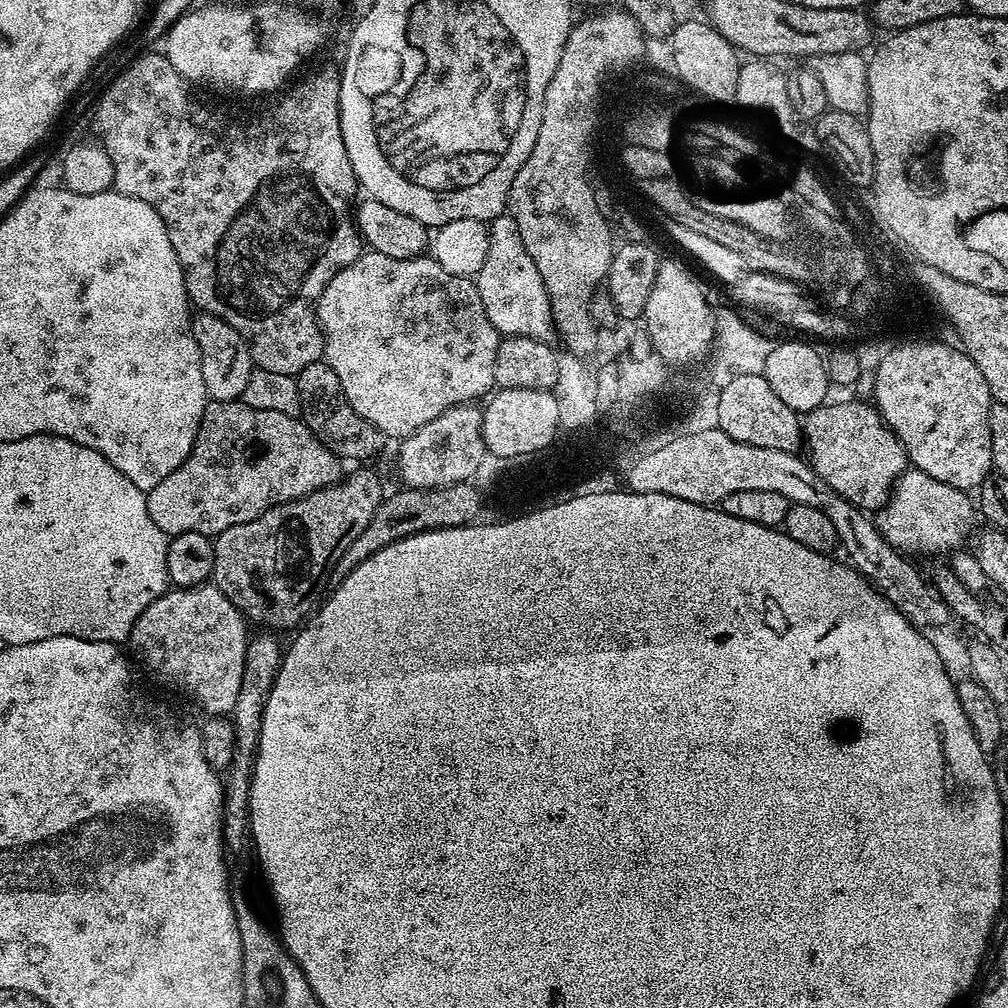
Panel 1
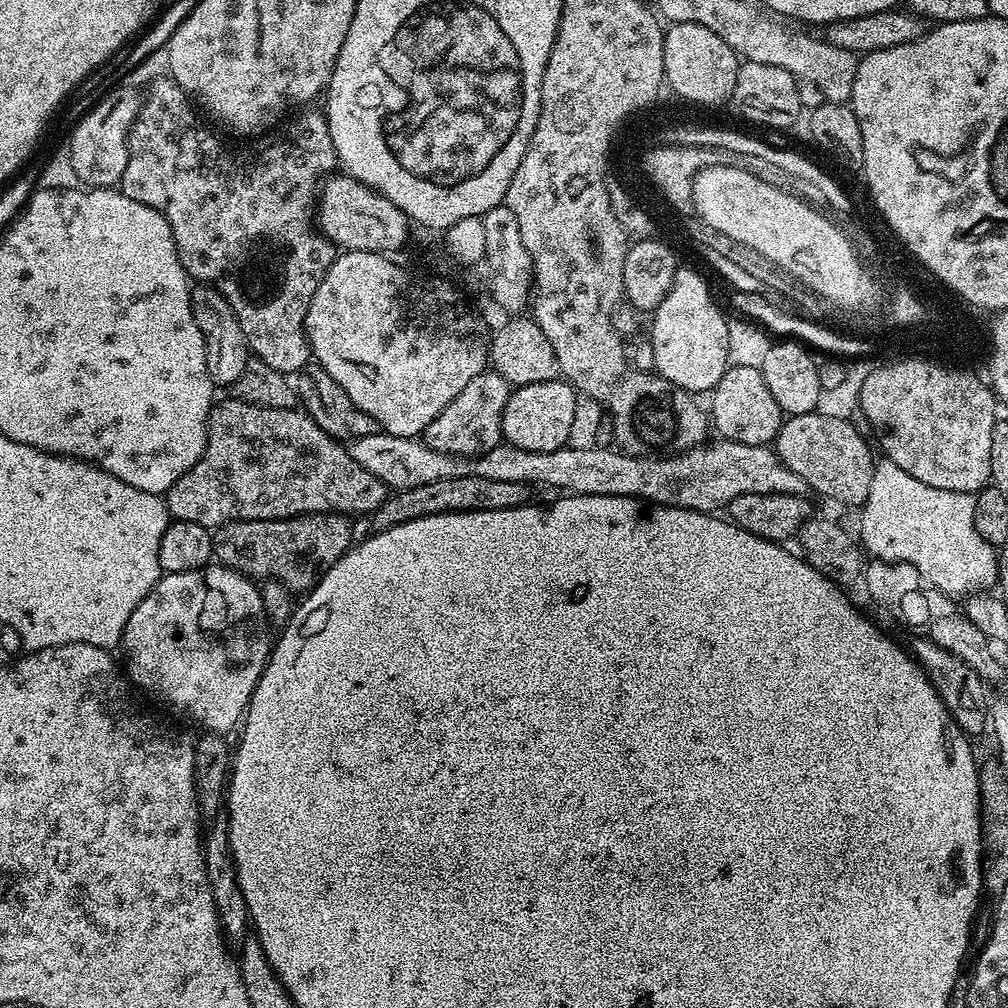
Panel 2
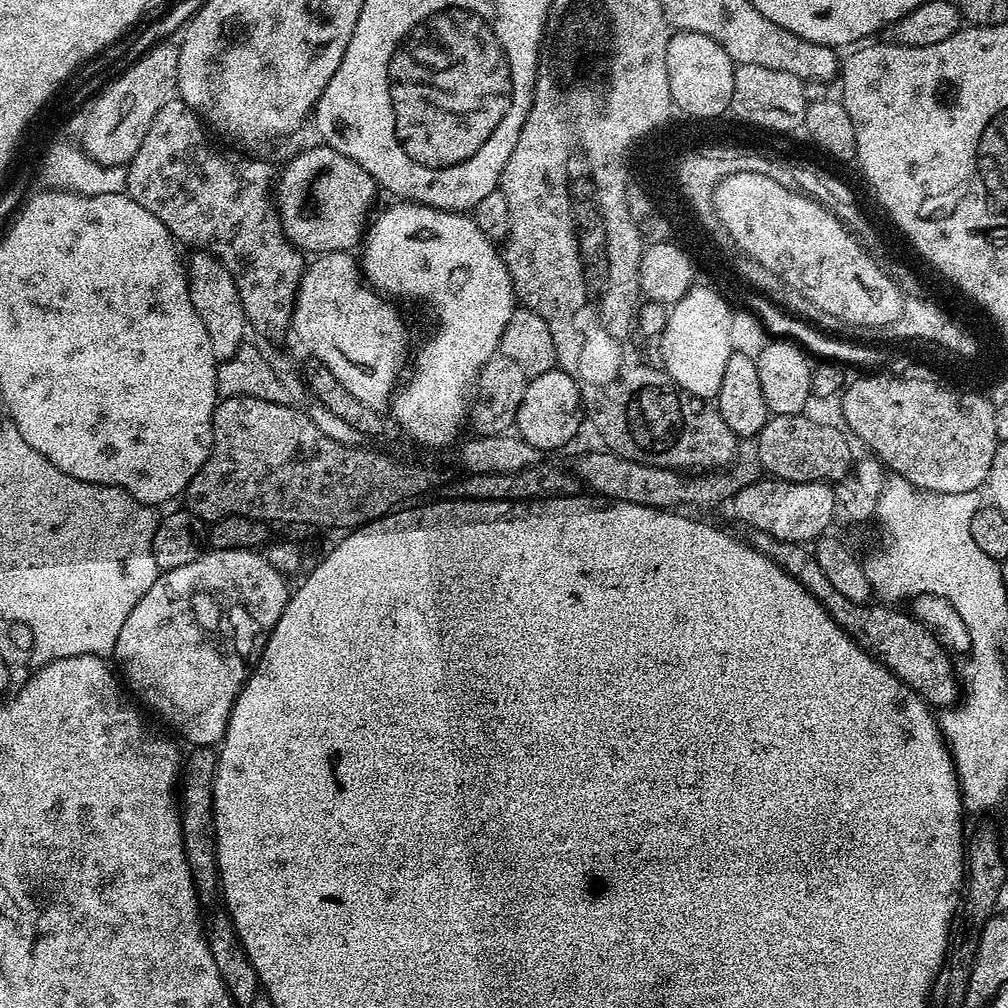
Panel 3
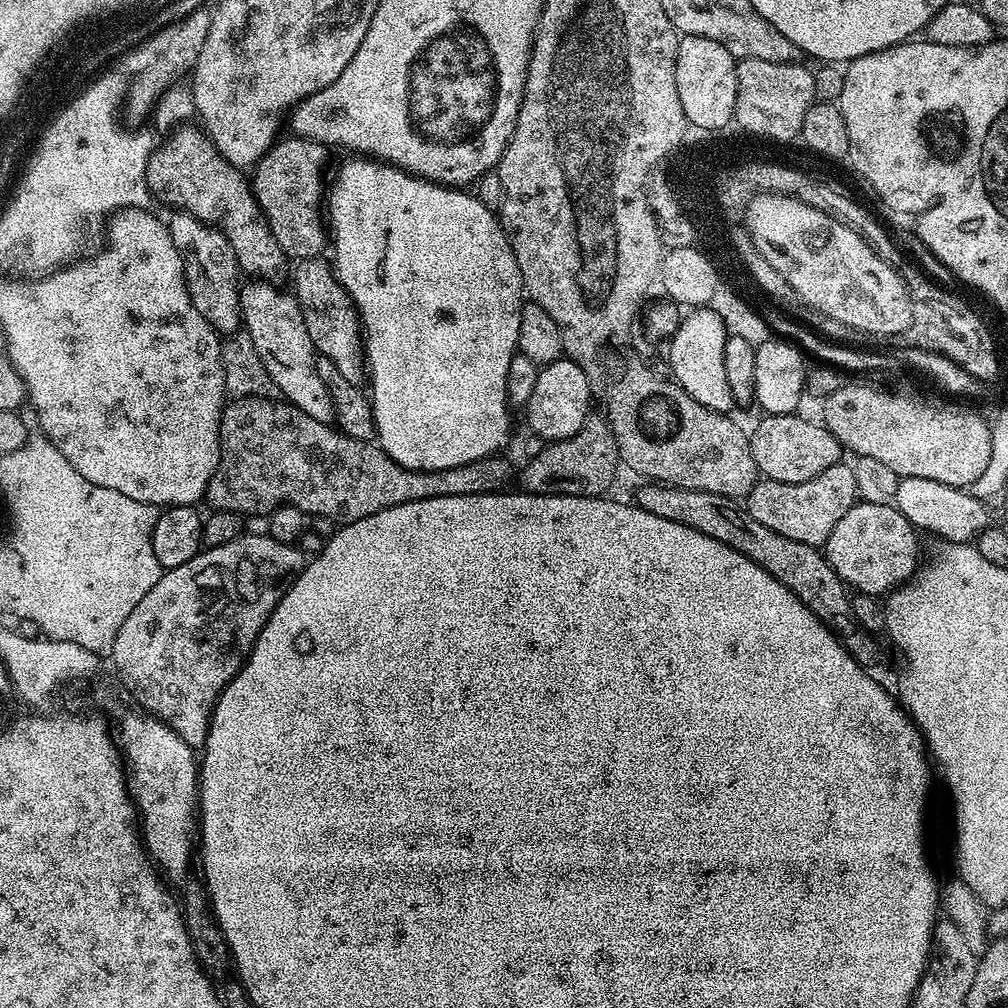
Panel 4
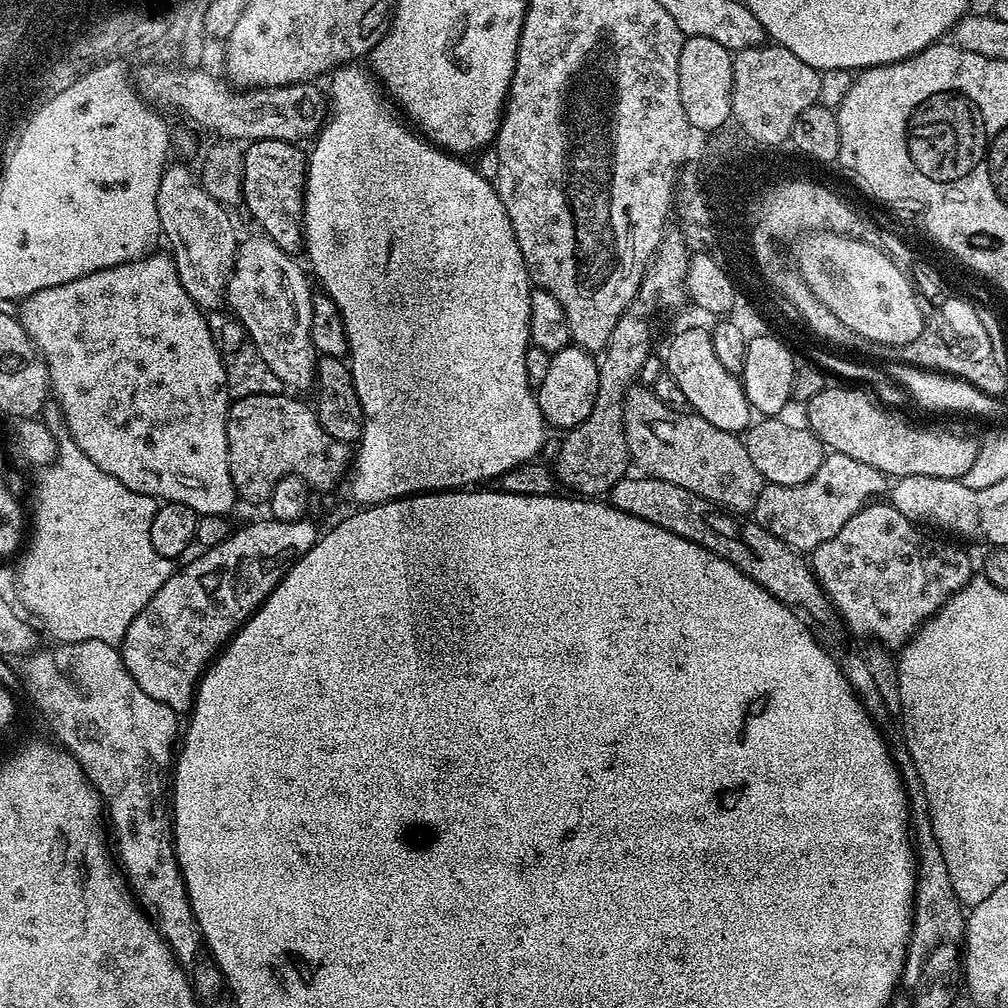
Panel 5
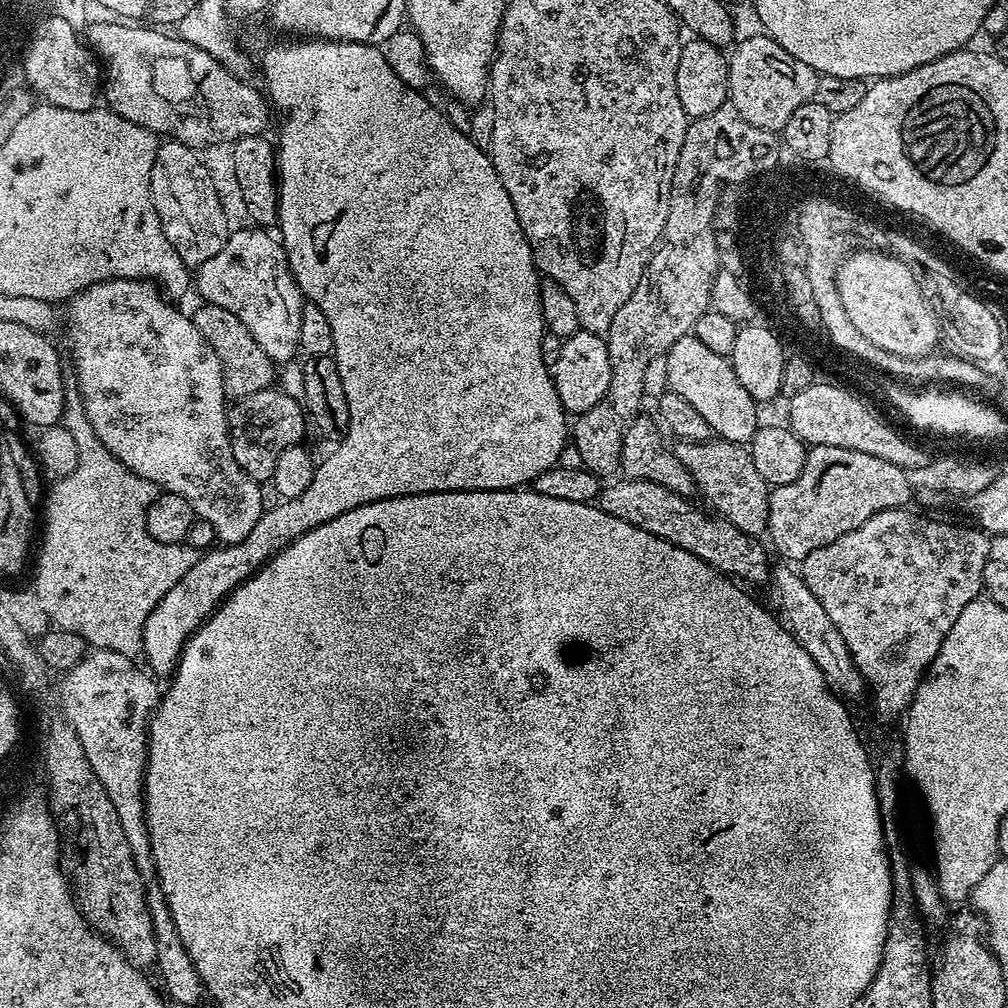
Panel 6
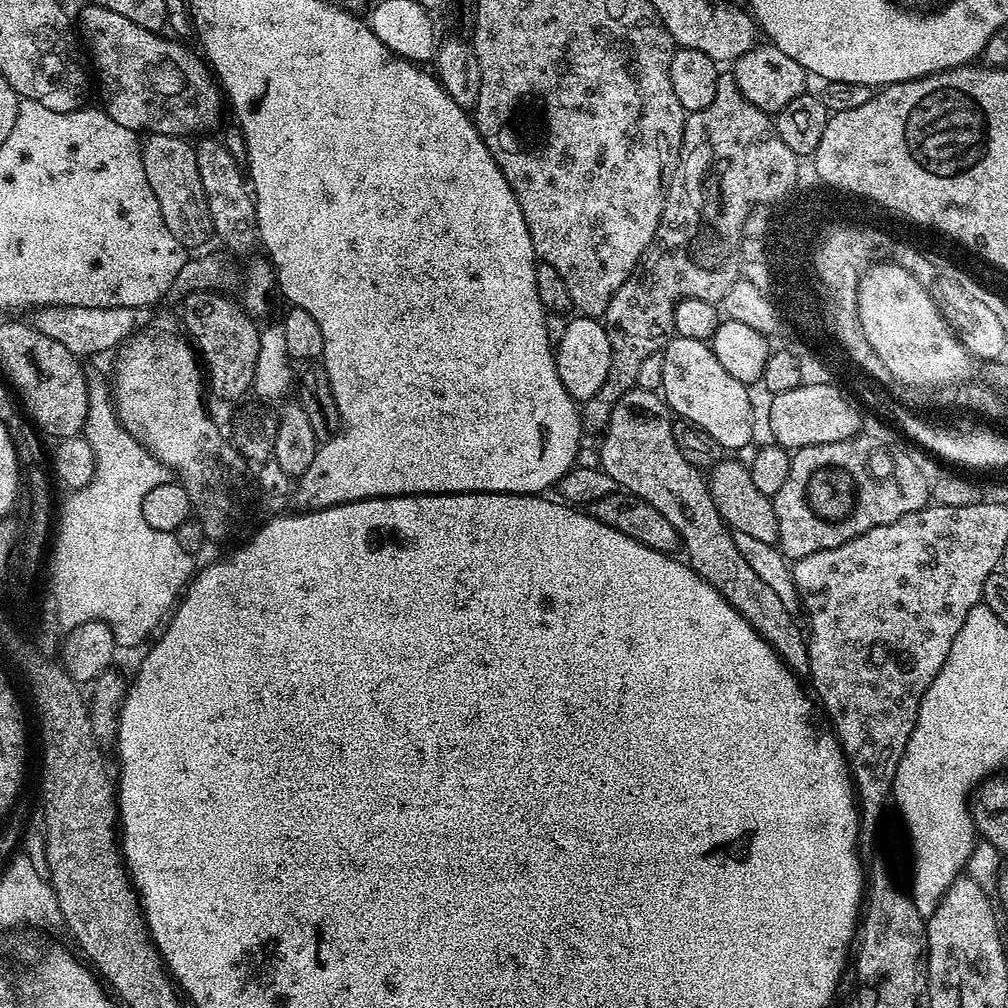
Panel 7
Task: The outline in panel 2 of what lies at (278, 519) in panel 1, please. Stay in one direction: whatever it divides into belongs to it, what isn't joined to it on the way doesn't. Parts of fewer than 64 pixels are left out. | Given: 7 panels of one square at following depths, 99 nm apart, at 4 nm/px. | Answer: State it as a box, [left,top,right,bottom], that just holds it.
[212,512,353,594]

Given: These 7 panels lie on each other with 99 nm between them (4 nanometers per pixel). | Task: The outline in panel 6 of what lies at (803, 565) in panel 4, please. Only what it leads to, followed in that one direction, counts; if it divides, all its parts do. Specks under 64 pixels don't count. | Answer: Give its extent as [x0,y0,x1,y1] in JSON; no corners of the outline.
[598,479,769,584]

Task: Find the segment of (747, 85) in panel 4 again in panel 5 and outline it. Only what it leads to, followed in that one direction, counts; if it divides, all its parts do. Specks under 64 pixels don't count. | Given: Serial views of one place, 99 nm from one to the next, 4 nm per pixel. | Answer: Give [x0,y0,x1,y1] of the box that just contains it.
[732,42,820,146]

